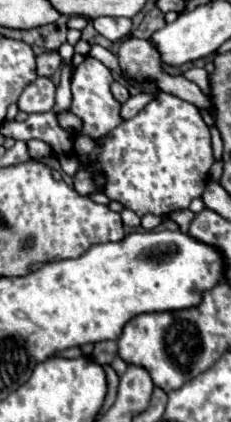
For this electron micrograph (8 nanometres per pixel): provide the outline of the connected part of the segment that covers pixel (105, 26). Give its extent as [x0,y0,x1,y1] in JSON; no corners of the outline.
[93,17,131,41]

